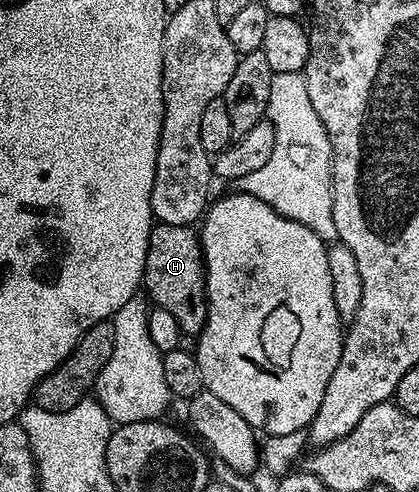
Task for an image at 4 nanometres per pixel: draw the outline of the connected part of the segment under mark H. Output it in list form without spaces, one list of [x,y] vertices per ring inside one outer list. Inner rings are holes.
[[[165,222],[153,225],[146,248],[142,290],[152,306],[166,308],[166,312],[174,316],[181,334],[199,335],[204,326],[204,275],[204,255],[200,249],[200,236],[192,226],[175,226]]]

